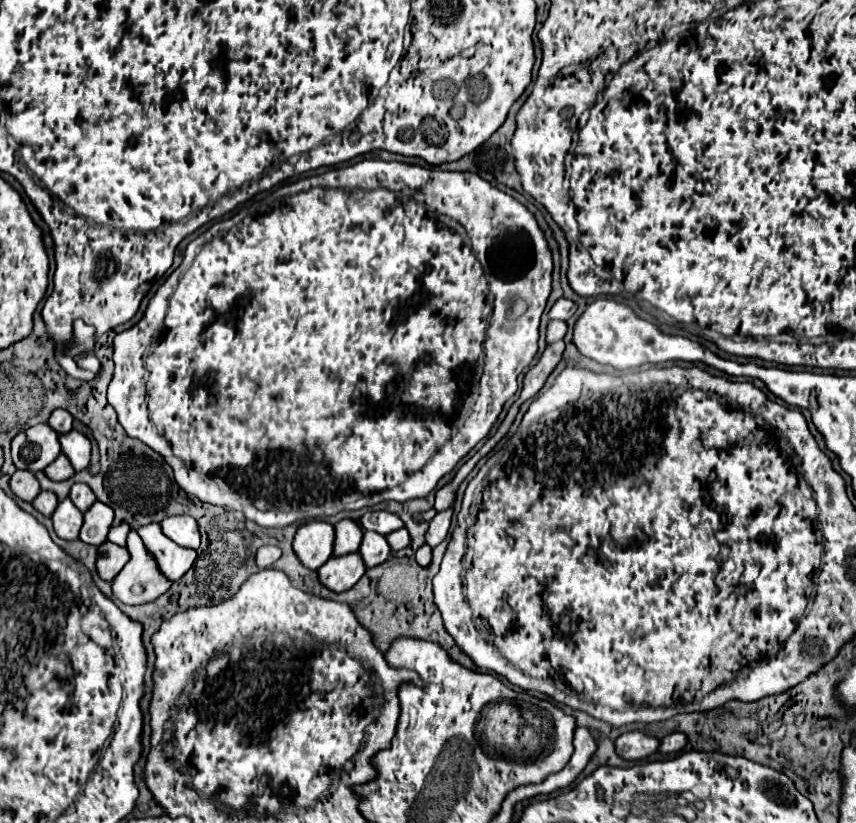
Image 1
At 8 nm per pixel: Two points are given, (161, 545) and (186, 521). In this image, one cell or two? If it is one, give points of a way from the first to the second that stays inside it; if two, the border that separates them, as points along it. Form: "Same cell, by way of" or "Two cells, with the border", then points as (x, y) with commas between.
Two cells, with the border (160, 522), (162, 533), (170, 541), (186, 549), (197, 550)

